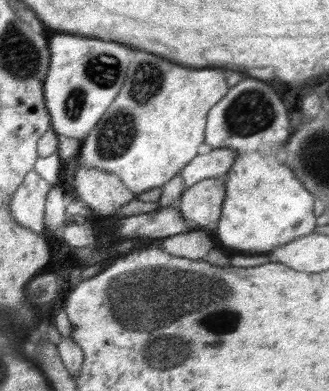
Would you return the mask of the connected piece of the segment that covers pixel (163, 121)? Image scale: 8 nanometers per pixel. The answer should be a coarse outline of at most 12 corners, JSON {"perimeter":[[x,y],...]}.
{"perimeter":[[131,50],[79,164],[139,195],[198,155],[229,86]]}

